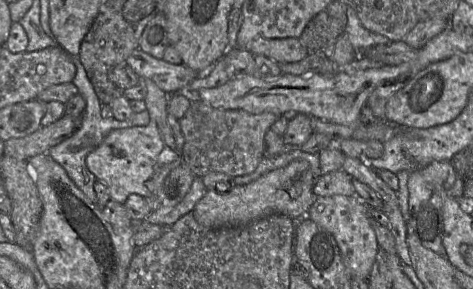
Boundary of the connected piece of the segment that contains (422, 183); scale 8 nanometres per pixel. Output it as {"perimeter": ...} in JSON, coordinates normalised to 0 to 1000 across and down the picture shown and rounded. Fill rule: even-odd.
{"perimeter":[[[918,557],[892,585],[867,595],[863,616],[865,740],[873,810],[903,862],[943,889],[937,851],[939,775],[934,751],[934,657],[947,661],[966,616],[966,599],[949,557]]]}

